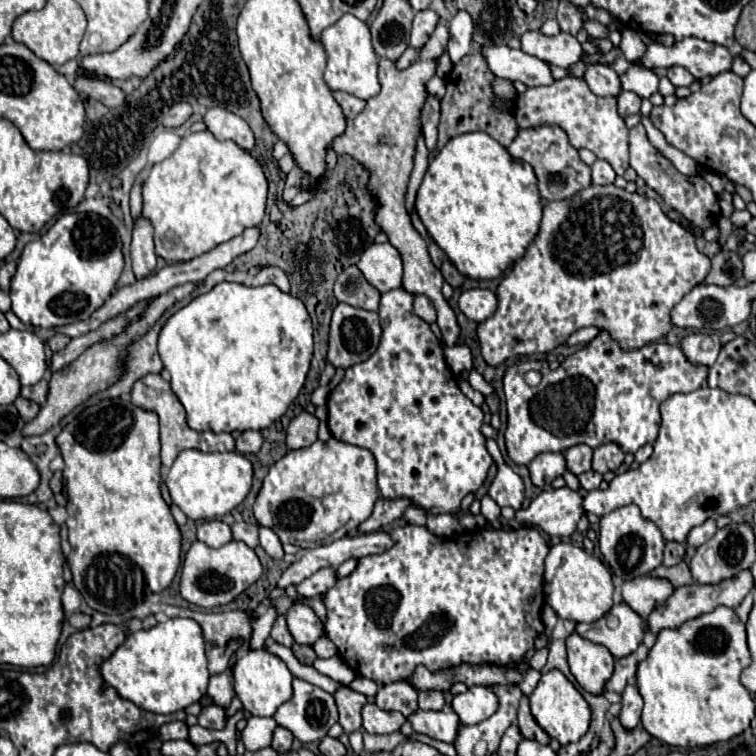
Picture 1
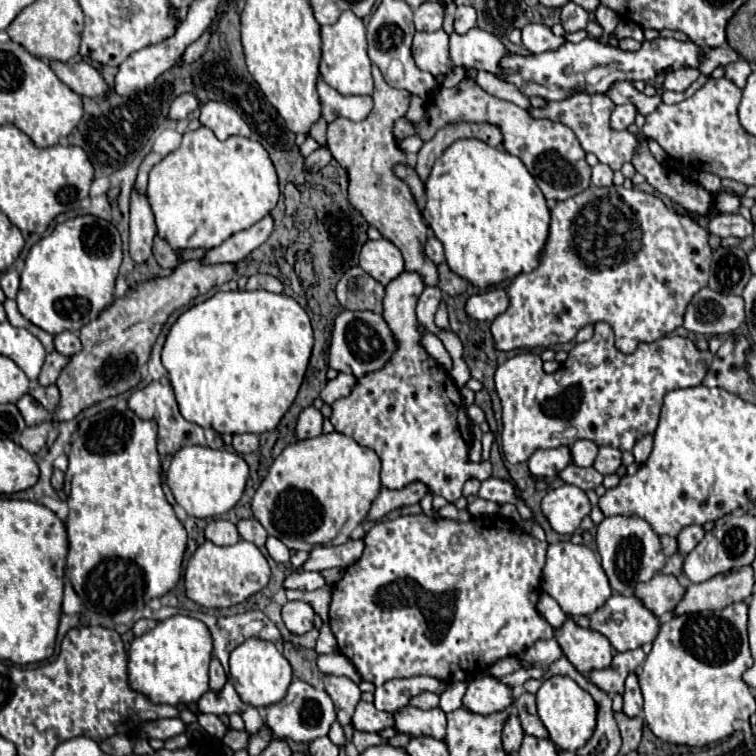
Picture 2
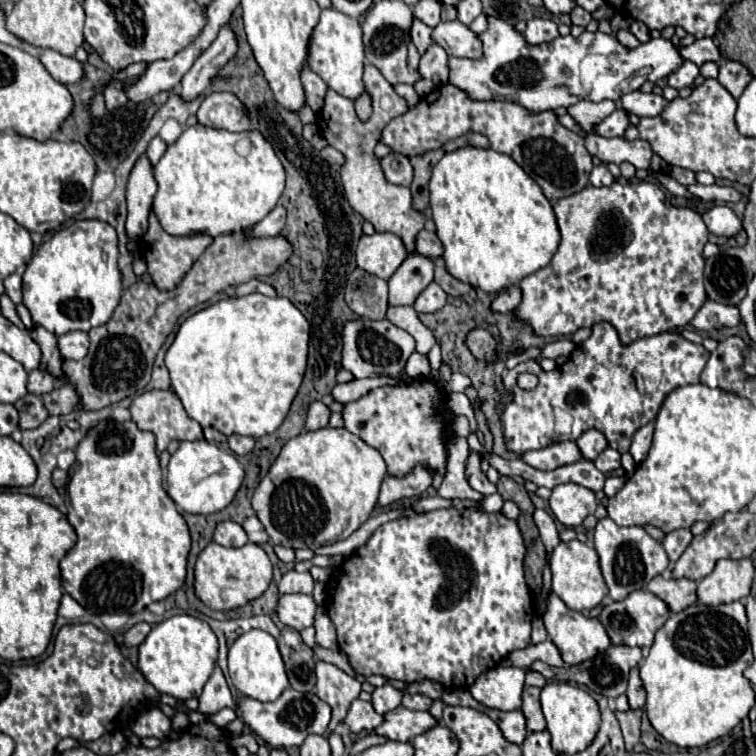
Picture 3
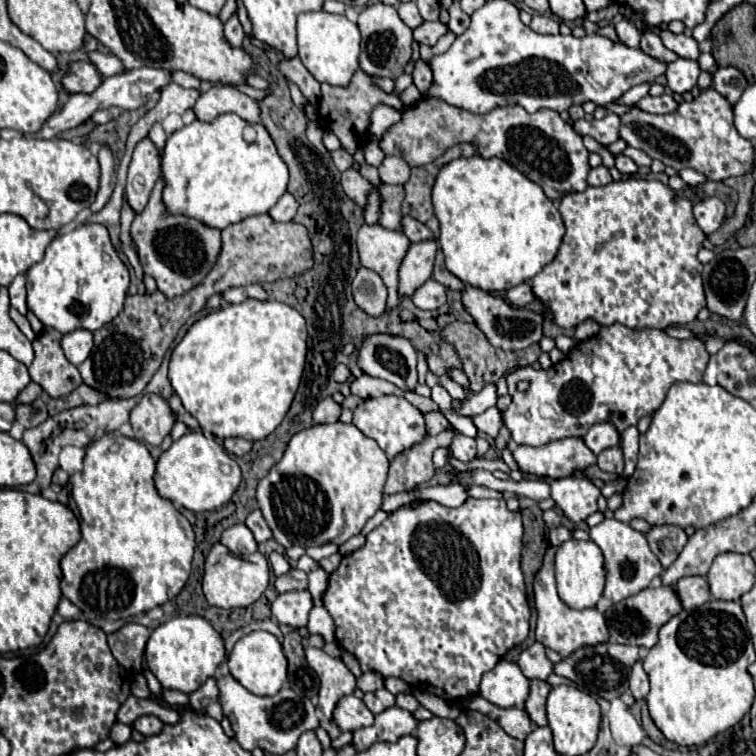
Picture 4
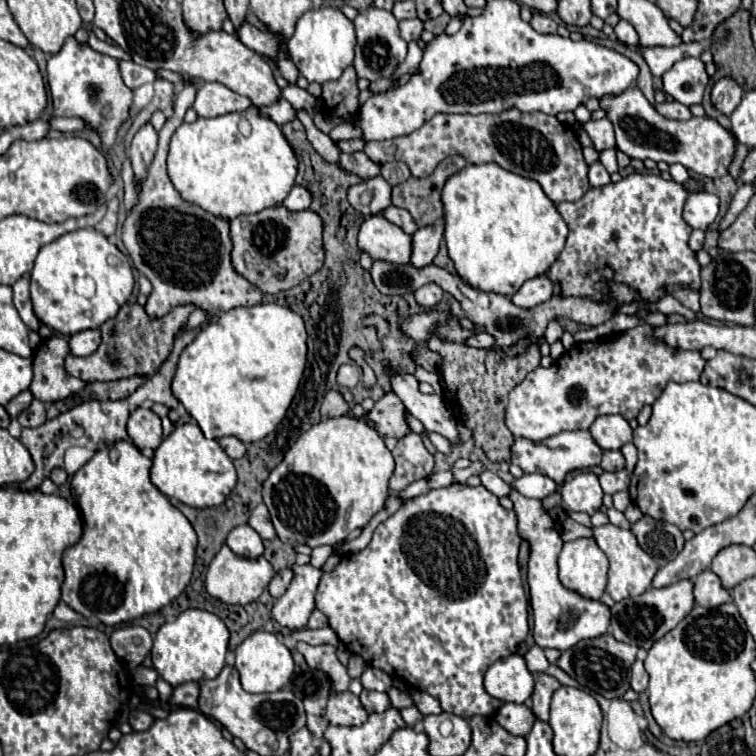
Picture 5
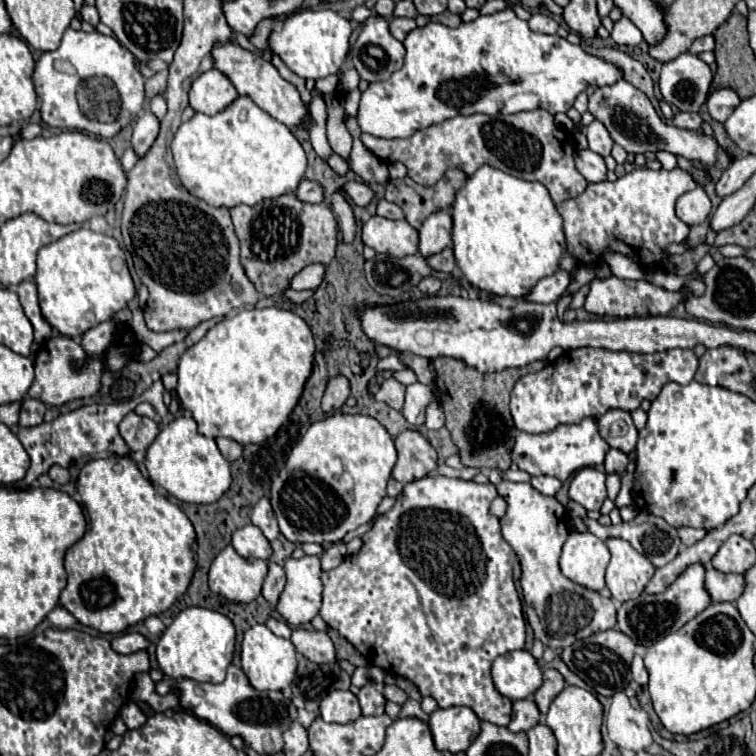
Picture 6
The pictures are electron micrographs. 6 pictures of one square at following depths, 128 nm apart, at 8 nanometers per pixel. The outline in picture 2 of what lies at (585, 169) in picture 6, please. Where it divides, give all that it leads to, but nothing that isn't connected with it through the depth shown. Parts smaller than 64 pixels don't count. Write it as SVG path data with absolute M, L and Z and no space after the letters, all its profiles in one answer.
M596 164L592 168L592 184L594 186L612 186L612 170L606 164Z

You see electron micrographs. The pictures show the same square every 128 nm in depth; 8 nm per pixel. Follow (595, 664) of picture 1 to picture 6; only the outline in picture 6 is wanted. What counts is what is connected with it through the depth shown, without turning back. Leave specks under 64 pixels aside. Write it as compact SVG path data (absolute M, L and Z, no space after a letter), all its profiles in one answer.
M502 480L496 488L498 494L508 502L508 510L504 518L500 518L502 536L516 550L522 564L520 586L524 594L526 618L534 630L534 638L548 648L562 650L580 638L588 638L600 630L616 628L616 608L610 598L578 586L560 574L558 558L562 544L570 534L564 506L556 498L536 492L530 484Z

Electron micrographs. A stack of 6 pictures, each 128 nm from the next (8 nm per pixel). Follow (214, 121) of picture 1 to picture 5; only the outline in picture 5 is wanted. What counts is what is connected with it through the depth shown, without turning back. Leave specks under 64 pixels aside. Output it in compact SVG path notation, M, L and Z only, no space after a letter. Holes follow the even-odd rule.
M206 82L202 84L202 88L198 88L192 108L196 110L198 116L212 118L230 112L246 112L252 106L254 102L248 96L236 94L220 82ZM280 100L280 102L272 104L272 106L254 106L254 108L256 108L262 116L272 118L276 124L286 124L288 120L292 120L292 118L296 116L294 108L292 108L290 102L286 102L286 100Z

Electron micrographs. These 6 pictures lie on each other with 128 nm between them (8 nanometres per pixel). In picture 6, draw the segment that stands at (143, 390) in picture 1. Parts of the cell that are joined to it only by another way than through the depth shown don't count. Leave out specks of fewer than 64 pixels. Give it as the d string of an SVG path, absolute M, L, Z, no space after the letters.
M136 412L126 414L124 420L120 422L120 434L132 452L146 450L154 442L154 438L158 436L158 432L160 432L160 428L158 428L156 420L150 420L146 416L138 416Z

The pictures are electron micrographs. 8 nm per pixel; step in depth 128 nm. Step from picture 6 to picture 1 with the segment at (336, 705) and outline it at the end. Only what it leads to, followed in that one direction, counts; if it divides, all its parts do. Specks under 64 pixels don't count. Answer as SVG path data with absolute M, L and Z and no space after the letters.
M366 704L362 710L364 730L368 734L390 734L400 730L400 726L406 722L406 718L400 712L386 712L380 710L376 704Z

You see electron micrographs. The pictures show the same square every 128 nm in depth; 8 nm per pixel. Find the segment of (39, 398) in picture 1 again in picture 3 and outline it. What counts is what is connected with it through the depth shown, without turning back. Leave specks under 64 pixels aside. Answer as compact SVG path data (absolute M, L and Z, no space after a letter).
M58 386L54 388L50 394L42 394L42 400L44 400L44 406L50 414L68 414L72 410L78 408L78 396L74 392L72 386Z

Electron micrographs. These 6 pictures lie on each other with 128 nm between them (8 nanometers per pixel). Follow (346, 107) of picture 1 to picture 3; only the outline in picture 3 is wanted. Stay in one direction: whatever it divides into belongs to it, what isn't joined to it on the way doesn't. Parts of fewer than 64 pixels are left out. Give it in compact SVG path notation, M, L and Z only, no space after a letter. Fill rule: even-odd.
M304 68L302 84L304 84L304 90L306 90L308 106L314 110L314 114L318 114L324 106L324 96L326 96L326 90L328 90L324 80L318 74L314 74L310 68ZM364 92L360 98L356 98L354 110L356 110L356 116L360 122L368 122L368 118L372 114L372 96L368 92Z

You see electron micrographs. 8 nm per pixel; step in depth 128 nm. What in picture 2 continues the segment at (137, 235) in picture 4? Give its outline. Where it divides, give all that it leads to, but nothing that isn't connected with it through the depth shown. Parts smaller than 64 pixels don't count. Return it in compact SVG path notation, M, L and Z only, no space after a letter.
M158 236L154 240L154 256L164 268L174 268L178 264L178 254L172 252L172 248L168 248L168 244L164 244L164 240L160 240Z

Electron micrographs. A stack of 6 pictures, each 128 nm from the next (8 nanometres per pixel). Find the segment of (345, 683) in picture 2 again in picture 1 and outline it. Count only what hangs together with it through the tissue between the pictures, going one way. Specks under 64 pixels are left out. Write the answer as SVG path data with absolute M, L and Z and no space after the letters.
M340 688L340 692L334 694L338 712L340 712L340 726L344 728L346 734L362 730L362 708L366 704L366 696L352 692L350 688Z

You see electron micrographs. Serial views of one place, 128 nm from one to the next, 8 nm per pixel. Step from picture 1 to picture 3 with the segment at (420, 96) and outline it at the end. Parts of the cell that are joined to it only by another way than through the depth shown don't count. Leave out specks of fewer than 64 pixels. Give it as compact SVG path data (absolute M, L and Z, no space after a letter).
M366 64L366 68L364 68L364 84L366 84L366 90L372 94L372 100L374 100L372 118L366 124L362 124L354 114L354 102L336 94L336 92L332 92L332 90L328 90L328 96L324 100L324 108L318 116L320 132L328 140L328 144L332 148L340 150L346 158L340 174L342 174L342 184L344 184L346 198L348 198L350 206L358 214L362 214L364 220L372 222L376 232L396 234L404 242L408 254L414 254L416 252L416 236L418 236L420 230L424 230L426 216L424 216L424 212L414 210L410 188L396 186L396 184L390 184L386 180L386 176L382 172L382 166L380 166L380 158L374 154L376 144L382 138L384 126L392 118L408 112L408 104L402 96L398 96L394 92L394 88L384 80L380 70L372 64Z

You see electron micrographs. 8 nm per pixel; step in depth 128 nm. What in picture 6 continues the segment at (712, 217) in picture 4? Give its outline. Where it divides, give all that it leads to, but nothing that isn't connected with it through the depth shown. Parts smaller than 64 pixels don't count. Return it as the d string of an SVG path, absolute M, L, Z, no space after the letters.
M700 186L686 192L676 202L676 214L688 226L702 224L710 216L710 212L712 212L712 202L710 202L708 194L704 192L704 188L700 188Z

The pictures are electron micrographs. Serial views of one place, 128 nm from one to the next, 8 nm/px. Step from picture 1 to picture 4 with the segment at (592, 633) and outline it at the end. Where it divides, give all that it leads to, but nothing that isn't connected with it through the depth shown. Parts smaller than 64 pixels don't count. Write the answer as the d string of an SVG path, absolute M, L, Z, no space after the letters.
M660 586L660 588L644 588L638 594L610 606L604 612L604 616L612 642L652 648L658 640L660 626L664 626L678 612L680 612L680 600L676 596L676 590L672 586Z

